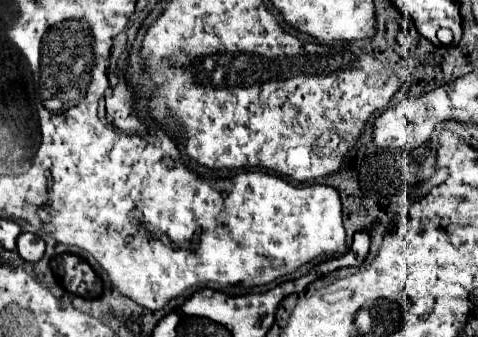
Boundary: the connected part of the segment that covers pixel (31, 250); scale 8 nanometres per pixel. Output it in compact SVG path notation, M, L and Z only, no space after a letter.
M23 232L23 234L17 238L17 252L21 254L23 260L27 260L27 262L37 262L37 260L41 260L41 256L45 254L45 242L43 242L41 238L37 238L35 234Z

